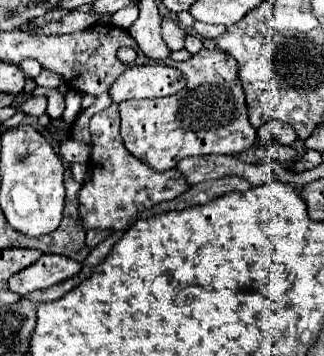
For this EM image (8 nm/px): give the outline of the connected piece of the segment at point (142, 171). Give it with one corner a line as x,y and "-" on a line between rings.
117,104
101,110
91,118
91,182
87,182
79,192
79,214
87,230
91,228
109,228
113,232
125,230
139,212
167,200
175,200
185,190
189,190
189,184
185,184
185,176
177,170
157,172
143,164
137,158
133,158
119,134
119,110

